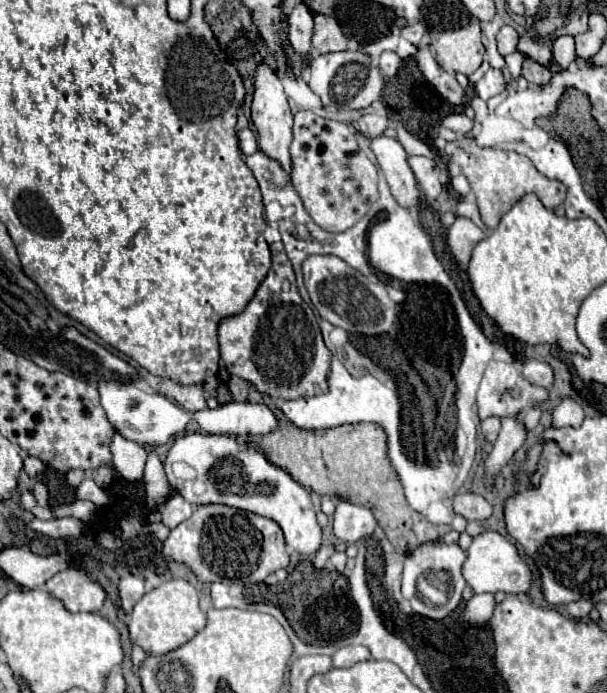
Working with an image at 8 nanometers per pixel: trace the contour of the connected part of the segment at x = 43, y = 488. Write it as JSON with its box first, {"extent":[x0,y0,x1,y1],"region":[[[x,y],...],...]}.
{"extent":[33,481,50,508],"region":[[[42,481],[37,482],[33,491],[34,491],[34,495],[35,495],[35,498],[37,500],[37,503],[40,506],[42,506],[44,508],[50,507],[50,505],[49,505],[49,493],[48,493],[47,486],[44,482],[42,482]]]}

